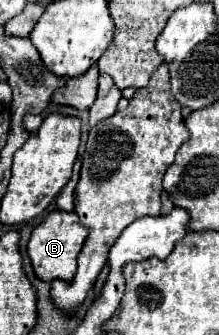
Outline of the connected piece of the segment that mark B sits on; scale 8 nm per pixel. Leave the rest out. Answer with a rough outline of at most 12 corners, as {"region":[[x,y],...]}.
{"region":[[50,212],[28,242],[36,276],[70,280],[86,228]]}

